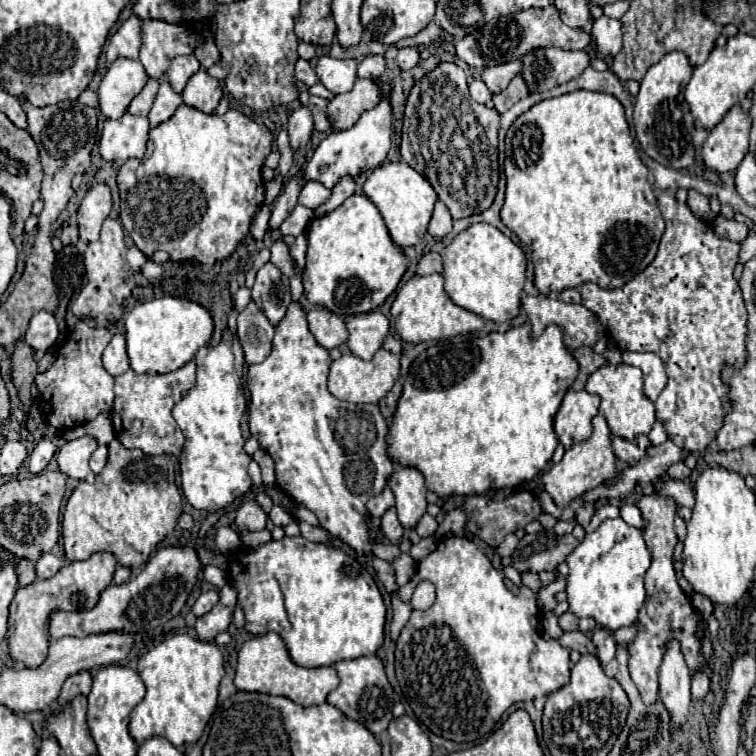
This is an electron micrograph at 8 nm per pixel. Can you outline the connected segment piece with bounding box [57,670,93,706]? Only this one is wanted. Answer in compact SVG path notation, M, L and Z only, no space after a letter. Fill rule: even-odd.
M81 670L73 676L69 676L63 684L63 690L61 690L61 696L57 698L57 704L63 706L65 702L69 702L73 696L77 694L89 694L89 688L91 688L91 682L93 682L93 676L89 670Z

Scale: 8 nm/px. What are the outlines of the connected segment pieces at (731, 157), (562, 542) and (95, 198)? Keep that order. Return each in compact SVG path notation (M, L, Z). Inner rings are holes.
M733 106L725 118L709 132L701 156L707 168L723 174L733 172L749 148L751 120L741 106Z
M577 524L571 534L557 536L555 532L537 532L537 534L525 534L515 552L511 554L513 558L513 568L517 572L543 572L543 570L555 570L557 564L561 564L577 544L581 544L585 536L585 530Z
M107 184L93 186L87 196L83 198L77 210L77 224L79 224L79 238L83 242L99 240L99 230L103 220L111 212L111 190Z

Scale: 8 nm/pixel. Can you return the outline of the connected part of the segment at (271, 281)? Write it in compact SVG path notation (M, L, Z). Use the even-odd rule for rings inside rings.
M267 262L257 272L253 286L253 302L261 308L261 312L273 326L279 324L279 320L287 312L287 306L291 304L289 278L271 262Z

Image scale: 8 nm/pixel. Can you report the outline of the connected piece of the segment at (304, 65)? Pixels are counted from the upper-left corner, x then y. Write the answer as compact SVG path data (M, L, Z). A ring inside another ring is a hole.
M299 58L297 64L295 64L295 78L297 78L299 82L303 82L305 86L313 86L313 84L319 82L319 78L315 76L311 64L309 64L307 60L301 60L301 58Z

